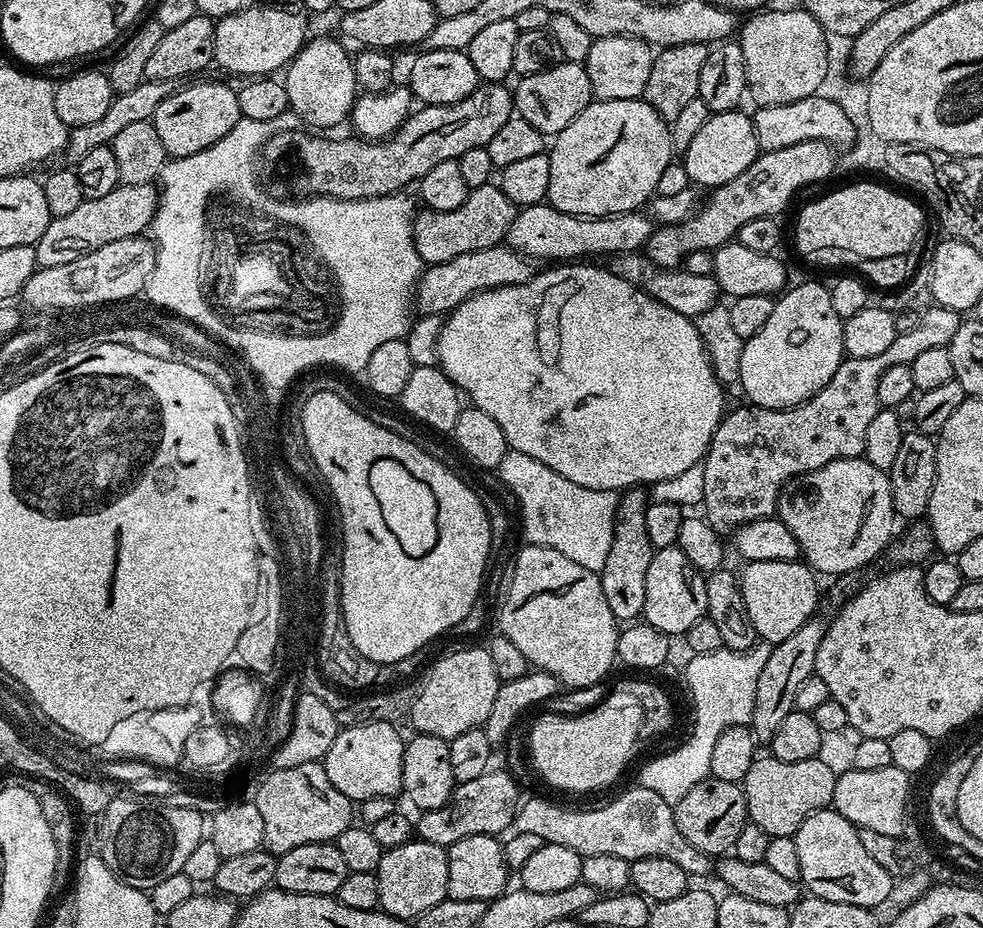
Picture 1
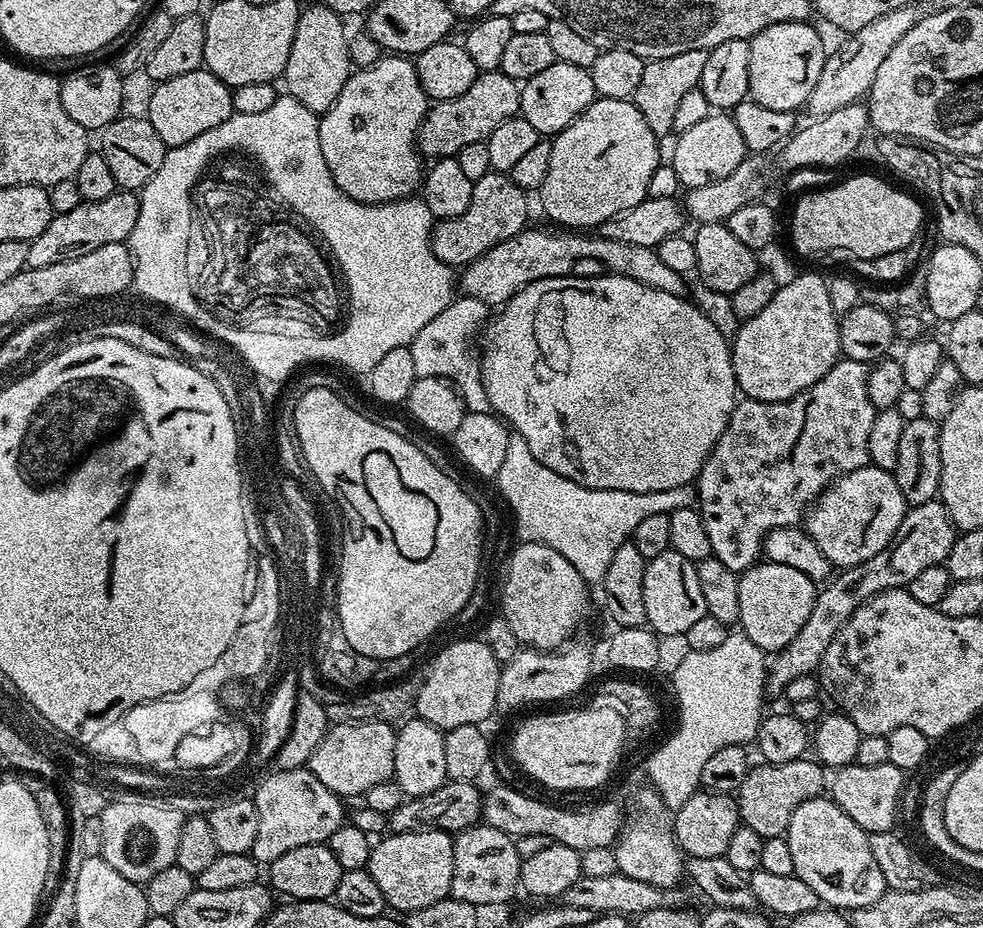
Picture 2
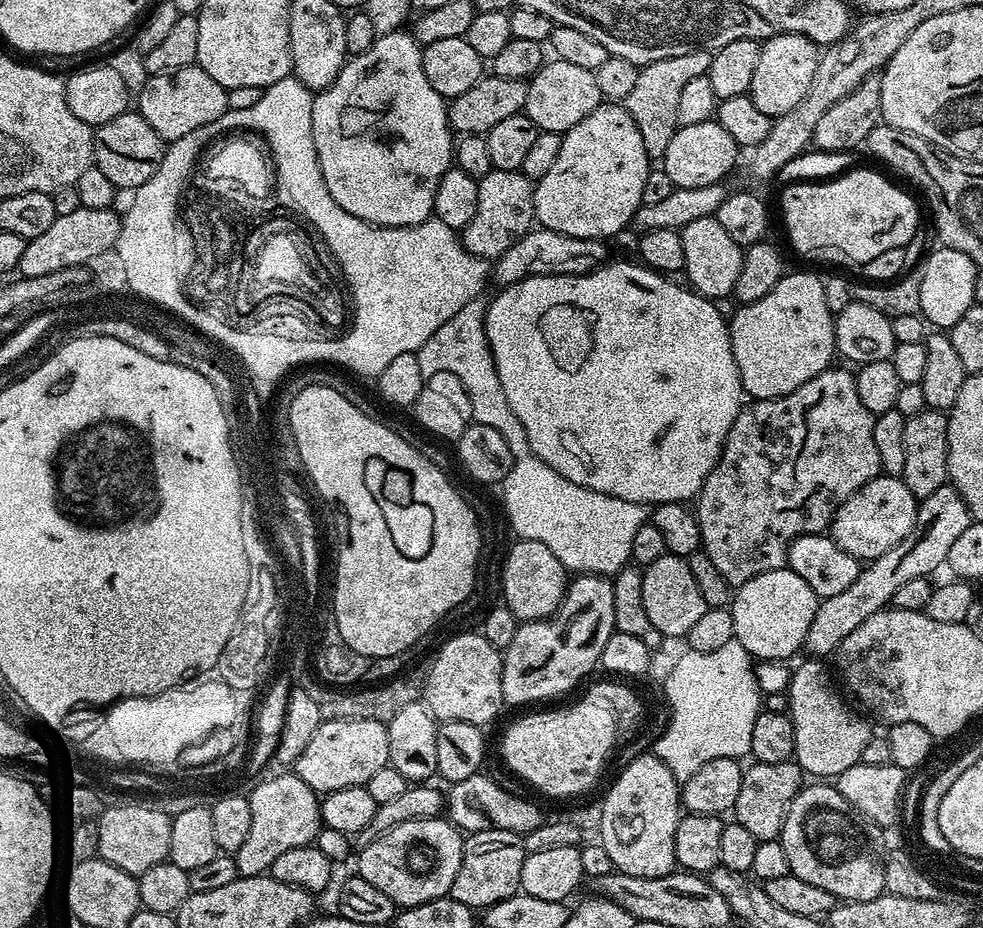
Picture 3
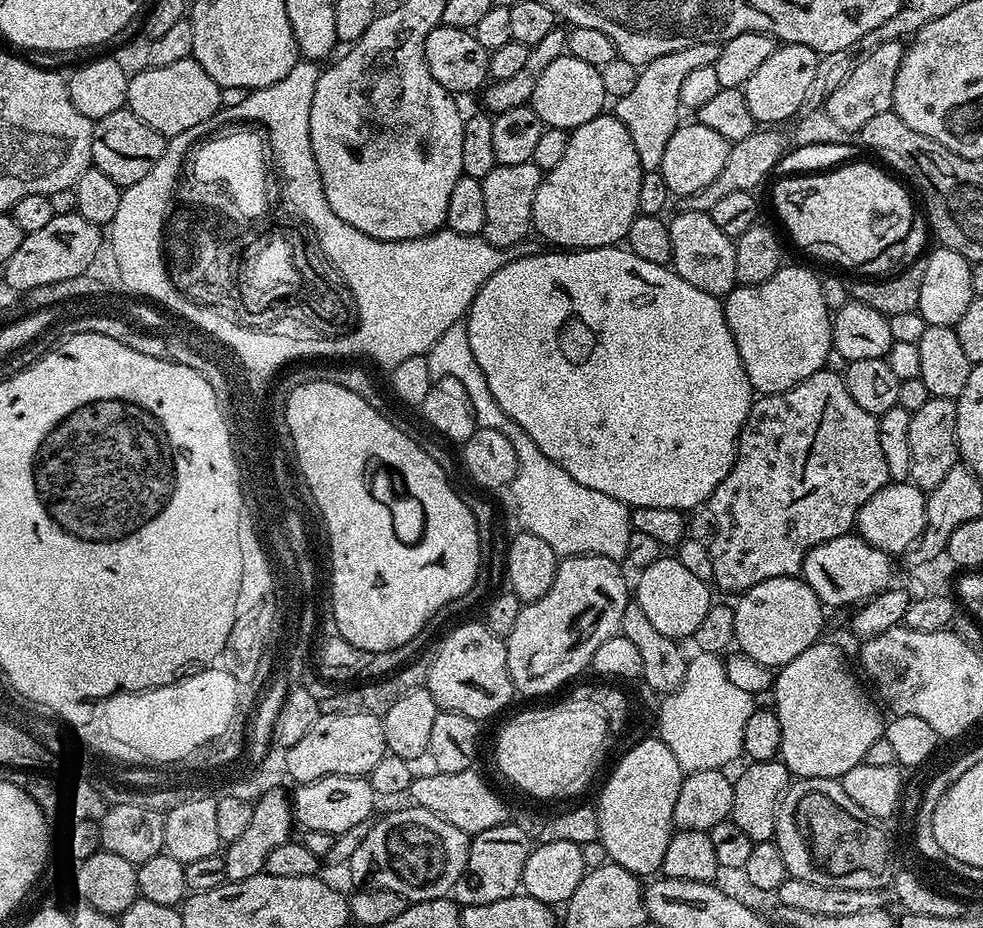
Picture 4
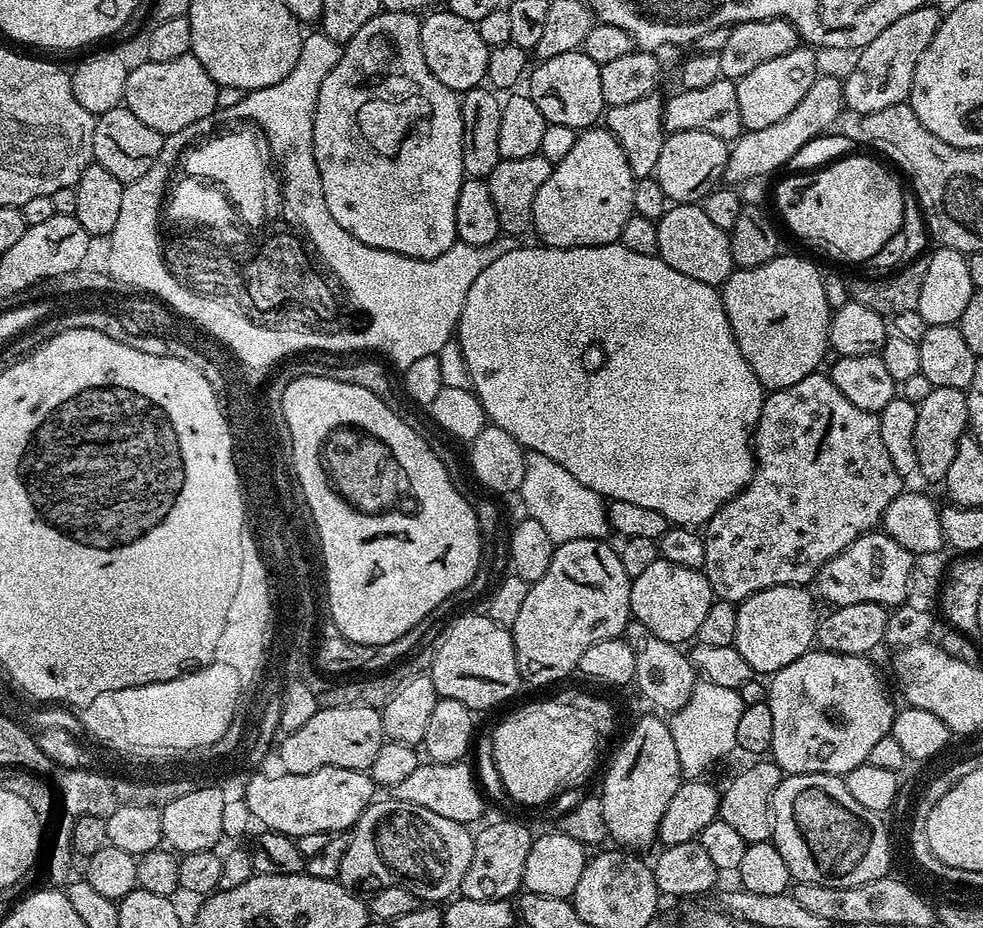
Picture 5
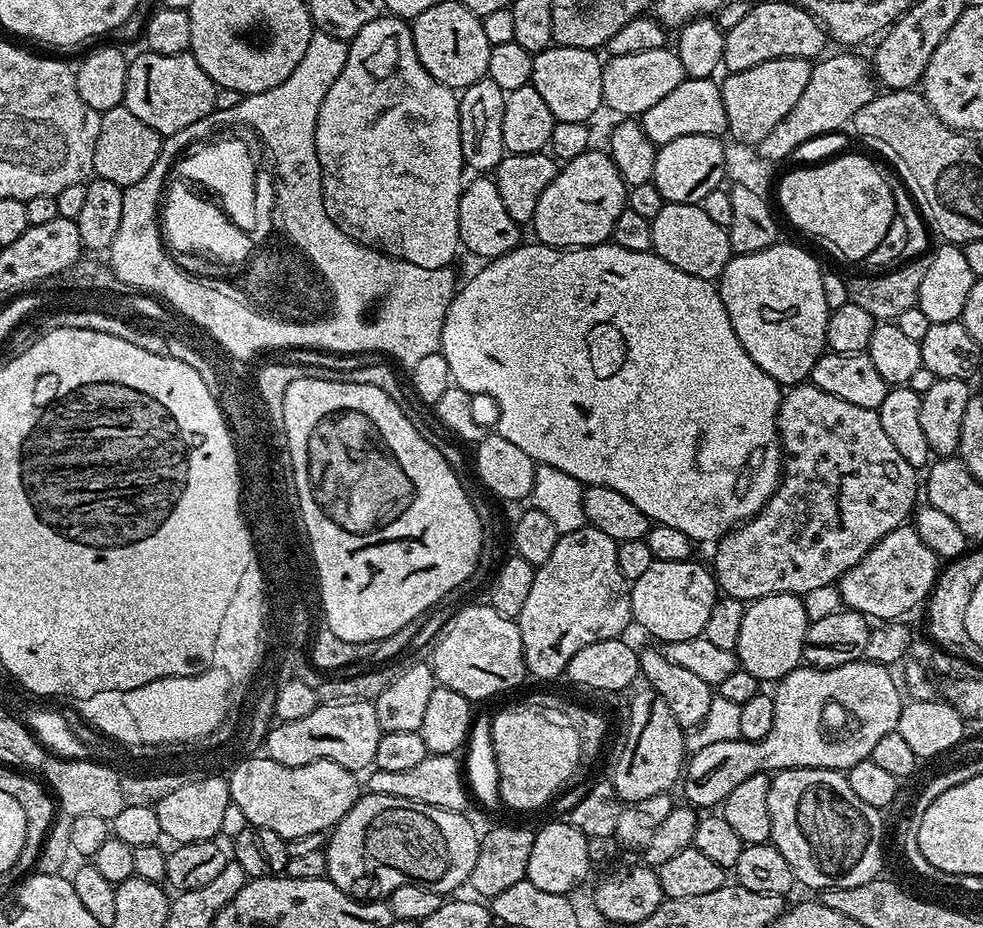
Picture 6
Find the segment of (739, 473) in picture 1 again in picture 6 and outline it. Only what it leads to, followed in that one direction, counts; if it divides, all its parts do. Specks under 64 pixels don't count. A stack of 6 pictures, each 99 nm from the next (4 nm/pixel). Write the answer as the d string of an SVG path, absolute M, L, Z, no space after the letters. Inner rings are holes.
M805 382L789 387L781 395L780 413L776 422L778 439L783 455L786 457L782 464L782 475L779 484L776 486L776 493L762 506L759 514L733 528L728 535L720 537L715 545L717 548L716 553L712 556L712 564L710 563L710 571L716 577L717 589L723 595L735 600L751 602L763 596L782 594L783 592L789 592L802 598L810 590L818 590L818 586L835 585L840 576L846 574L846 570L850 570L850 566L858 566L858 562L862 562L864 555L879 540L886 538L886 534L890 534L896 527L903 525L913 515L918 504L916 501L917 469L912 468L910 462L906 462L906 458L902 458L902 454L898 454L898 450L894 450L889 436L886 435L886 430L882 430L880 413L877 409L842 402L842 398L834 398L834 394L826 394L826 390L818 390L818 386L814 386L811 382Z

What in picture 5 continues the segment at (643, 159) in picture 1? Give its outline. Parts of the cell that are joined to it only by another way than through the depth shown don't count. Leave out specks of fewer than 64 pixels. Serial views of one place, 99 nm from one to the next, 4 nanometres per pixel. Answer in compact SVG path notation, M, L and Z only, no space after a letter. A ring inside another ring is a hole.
M593 126L581 131L576 137L570 154L566 154L566 158L562 158L562 162L554 165L550 178L546 178L546 182L542 182L542 190L538 190L538 194L534 198L532 228L534 232L540 235L539 243L550 248L593 248L594 246L602 246L603 244L617 243L622 234L622 226L626 226L626 222L634 215L634 186L637 179L638 177L630 170L630 162L626 158L624 147L614 138L614 134L608 131L607 127Z

